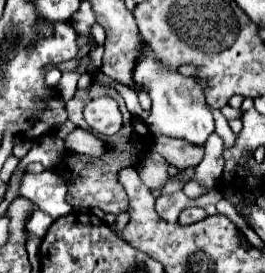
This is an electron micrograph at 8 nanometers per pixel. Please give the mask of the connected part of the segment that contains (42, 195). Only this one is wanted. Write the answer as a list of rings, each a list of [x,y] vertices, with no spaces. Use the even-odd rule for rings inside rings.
[[[54,171],[39,174],[25,172],[20,177],[20,195],[36,201],[38,209],[50,213],[54,219],[64,217],[72,211],[72,207],[66,203],[66,191],[66,183],[60,181]]]

